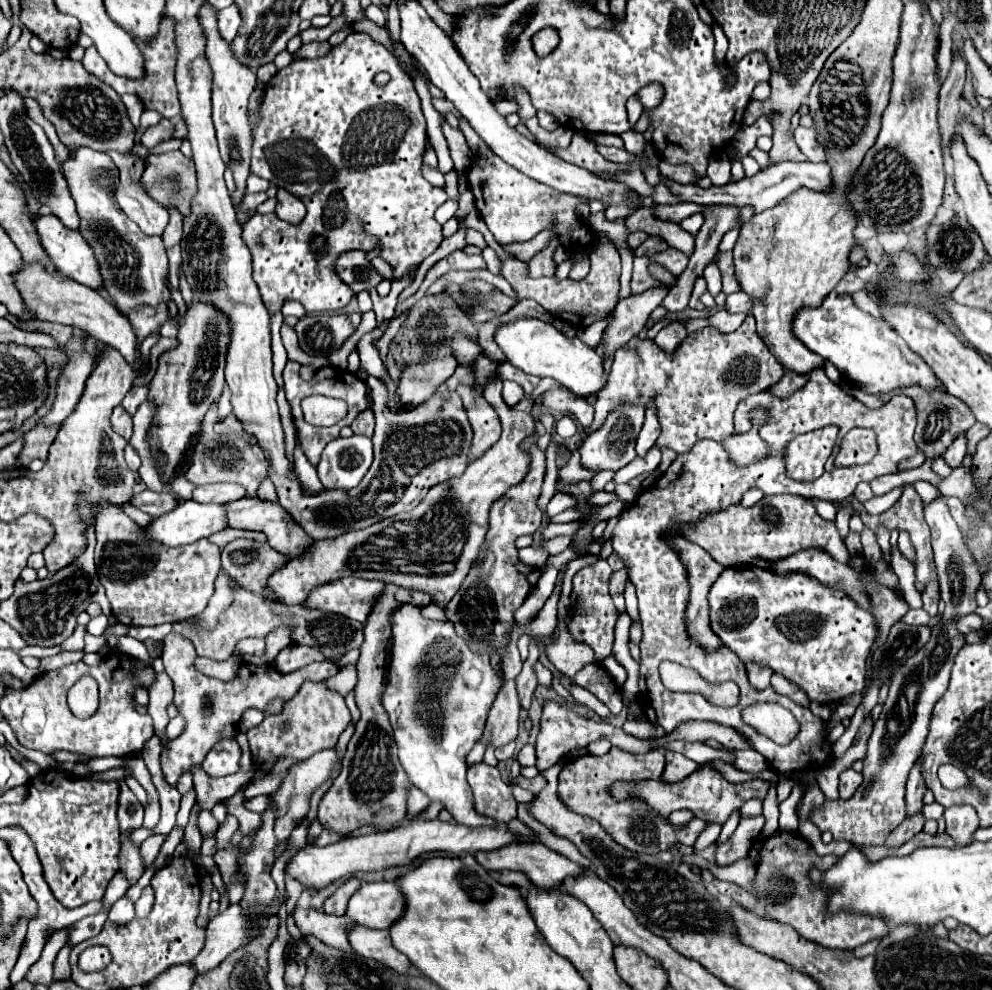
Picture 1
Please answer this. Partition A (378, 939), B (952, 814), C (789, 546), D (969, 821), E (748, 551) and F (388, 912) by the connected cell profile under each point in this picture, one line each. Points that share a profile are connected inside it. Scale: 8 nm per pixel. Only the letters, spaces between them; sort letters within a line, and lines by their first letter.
A
B D
C E
F

